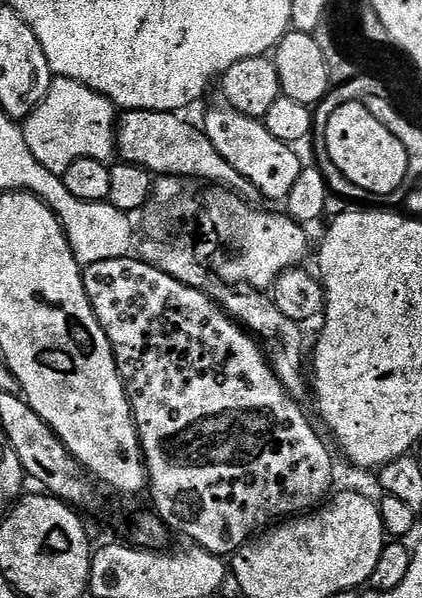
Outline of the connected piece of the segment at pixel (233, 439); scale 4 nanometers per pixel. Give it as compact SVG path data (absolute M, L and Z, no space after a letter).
M135 256L118 258L117 260L101 260L97 264L86 267L83 271L83 283L85 284L85 292L91 301L93 312L97 316L101 328L105 328L105 332L109 336L109 342L115 353L115 363L119 369L120 376L123 377L123 387L127 389L127 398L131 402L131 415L135 418L135 427L139 433L139 446L143 449L143 456L147 464L149 495L151 494L152 500L155 501L155 506L153 506L154 513L159 515L159 518L163 523L169 524L170 529L174 531L174 533L176 530L177 533L184 534L184 536L187 537L187 540L190 540L194 545L202 548L202 550L208 550L209 552L213 552L220 556L230 556L234 554L236 550L241 549L245 543L251 541L252 537L258 535L264 528L270 527L272 524L278 523L280 520L286 519L288 516L299 516L304 512L314 511L316 507L318 507L320 503L328 497L327 489L331 486L331 454L327 451L326 444L319 439L318 432L311 427L310 420L306 418L308 415L305 413L305 410L287 394L285 387L282 386L282 381L278 379L277 375L275 375L275 370L271 365L265 350L263 352L262 348L255 343L255 341L257 341L255 334L244 329L244 327L236 322L234 318L231 318L214 299L207 297L202 291L194 290L194 288L186 286L177 279L174 279L173 276L167 275L163 271L159 271L158 268L151 266L149 263L140 260Z

